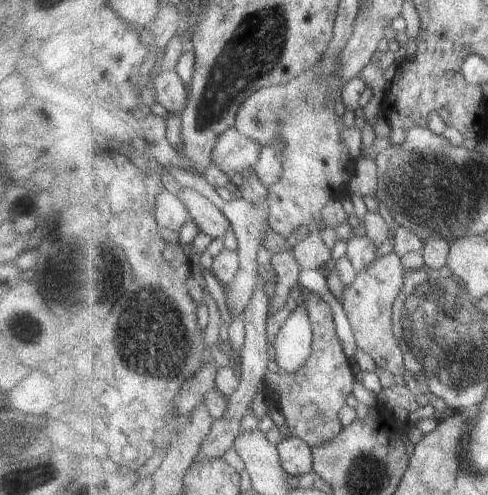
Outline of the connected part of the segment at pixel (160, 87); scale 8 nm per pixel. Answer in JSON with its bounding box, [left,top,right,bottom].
[151,69,190,114]

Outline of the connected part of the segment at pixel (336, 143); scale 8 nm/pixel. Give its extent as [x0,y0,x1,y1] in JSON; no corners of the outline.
[234,61,360,238]

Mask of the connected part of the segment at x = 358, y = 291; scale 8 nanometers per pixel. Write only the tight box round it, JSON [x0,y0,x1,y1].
[341,251,409,375]

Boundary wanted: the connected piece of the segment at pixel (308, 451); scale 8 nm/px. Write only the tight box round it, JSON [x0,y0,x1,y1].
[277,436,313,476]

